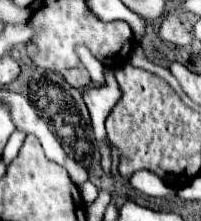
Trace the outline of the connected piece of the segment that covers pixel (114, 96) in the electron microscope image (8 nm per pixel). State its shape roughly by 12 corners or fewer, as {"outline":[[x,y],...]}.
{"outline":[[106,68],[105,85],[86,89],[102,167],[110,173],[110,143],[104,121],[120,101],[115,69]]}

